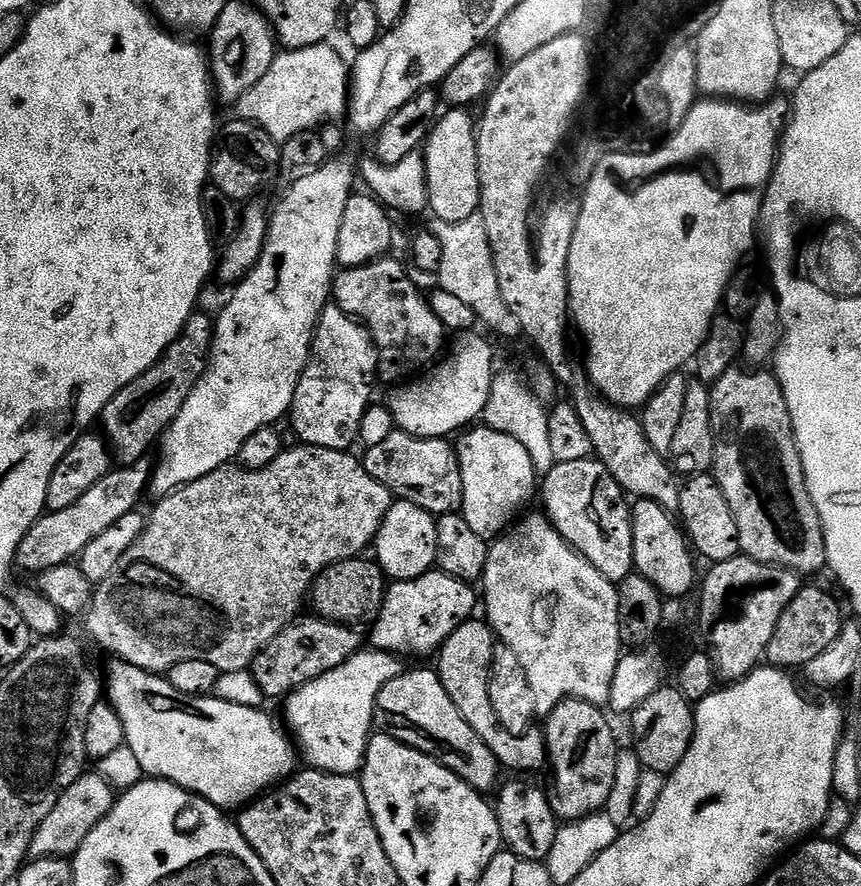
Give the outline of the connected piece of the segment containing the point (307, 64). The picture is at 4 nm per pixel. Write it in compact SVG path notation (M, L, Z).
M330 44L287 49L277 53L265 77L237 100L237 119L250 121L267 131L276 143L300 132L315 129L320 122L343 117L350 98L350 68Z

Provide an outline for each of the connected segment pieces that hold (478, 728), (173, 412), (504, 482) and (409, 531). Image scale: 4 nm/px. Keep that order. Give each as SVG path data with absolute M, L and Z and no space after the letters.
M479 618L463 620L458 630L454 630L450 638L446 638L444 645L438 649L434 670L440 676L446 694L450 694L450 702L458 706L458 714L462 714L466 722L470 722L474 734L478 734L478 738L482 738L482 742L490 746L490 750L501 765L505 769L513 768L516 771L513 773L516 774L536 772L540 767L545 767L548 759L548 741L540 730L513 734L497 716L495 706L491 702L489 679L492 674L493 652L496 651L498 640L491 624L483 619L480 620Z
M203 310L193 312L188 319L188 326L181 336L161 356L160 361L150 370L146 370L130 386L118 390L114 398L100 414L99 423L104 424L102 435L108 441L108 447L115 463L120 466L131 466L149 454L148 447L155 445L164 431L178 418L190 390L202 378L208 364L208 355L212 352L214 320Z
M496 426L476 427L469 427L459 437L461 440L454 444L462 470L462 515L466 522L470 522L470 530L474 530L474 534L492 542L509 527L510 522L517 519L516 511L527 502L528 495L535 488L537 491L538 473L522 442Z
M397 499L390 506L374 541L374 559L389 581L413 580L437 567L438 530L437 517L431 516L414 502Z

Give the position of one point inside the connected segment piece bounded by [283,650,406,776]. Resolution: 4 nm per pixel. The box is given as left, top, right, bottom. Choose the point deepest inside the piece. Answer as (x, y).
(331, 717)

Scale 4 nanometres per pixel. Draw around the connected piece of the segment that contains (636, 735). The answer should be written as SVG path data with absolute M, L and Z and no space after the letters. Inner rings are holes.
M662 686L642 706L638 706L635 712L631 713L632 740L634 751L640 760L641 769L650 772L662 772L671 774L686 758L686 750L690 750L694 730L696 729L696 714L693 705L683 696L676 686Z

